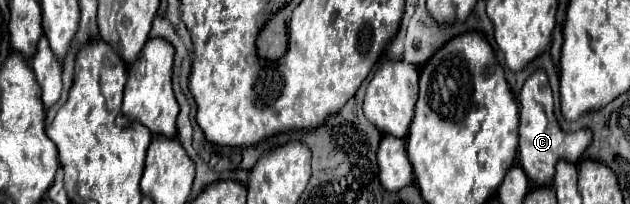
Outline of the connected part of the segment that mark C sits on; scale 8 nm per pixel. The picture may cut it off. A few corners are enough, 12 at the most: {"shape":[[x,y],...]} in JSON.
{"shape":[[542,69],[520,95],[520,163],[550,187],[560,159],[578,163],[592,131],[558,127]]}

